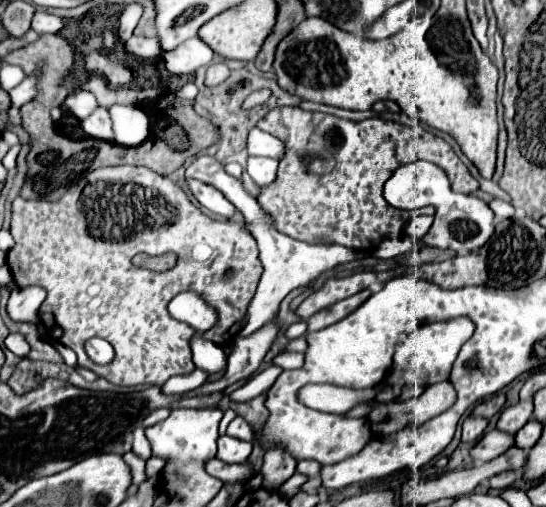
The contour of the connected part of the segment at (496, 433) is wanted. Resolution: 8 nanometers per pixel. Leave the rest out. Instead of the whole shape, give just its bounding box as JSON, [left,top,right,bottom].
[469,430,513,462]

